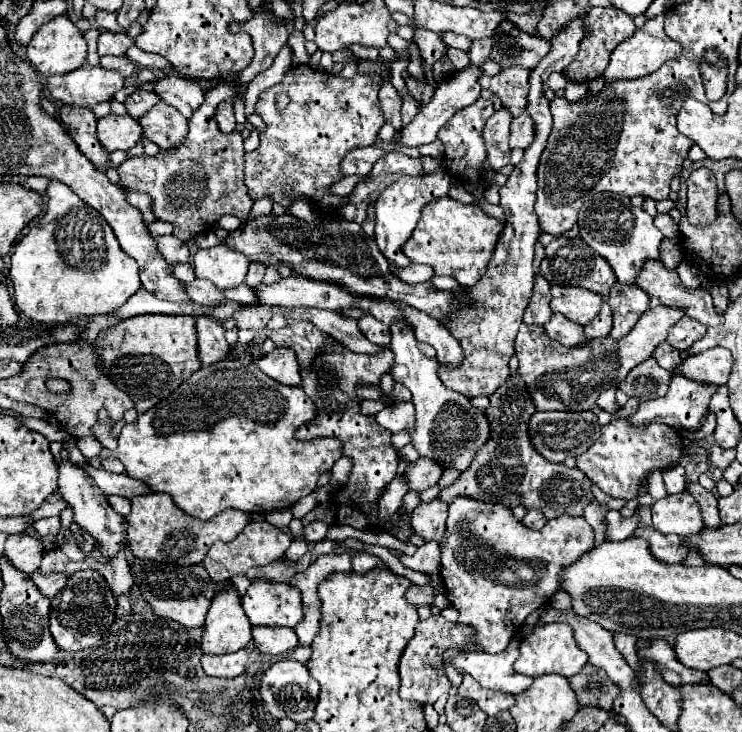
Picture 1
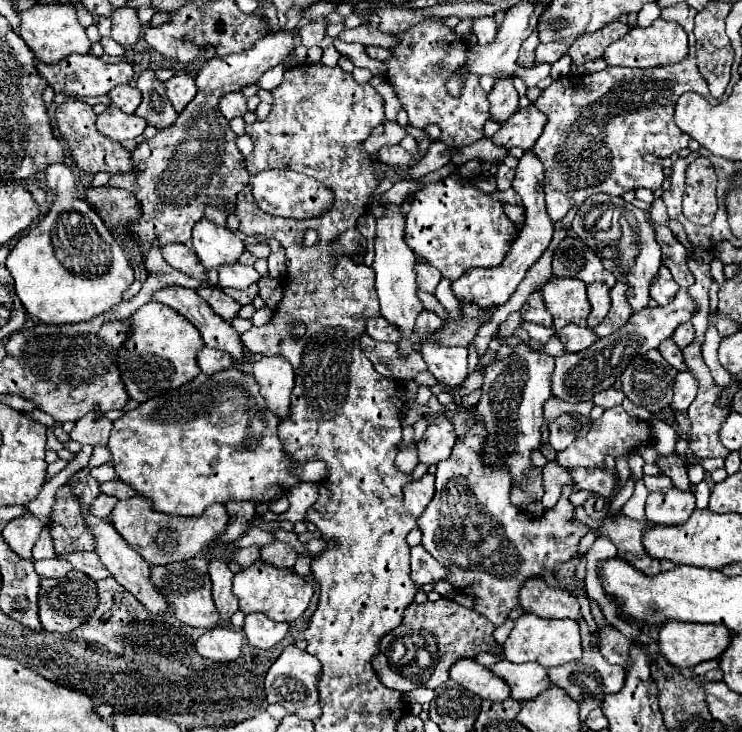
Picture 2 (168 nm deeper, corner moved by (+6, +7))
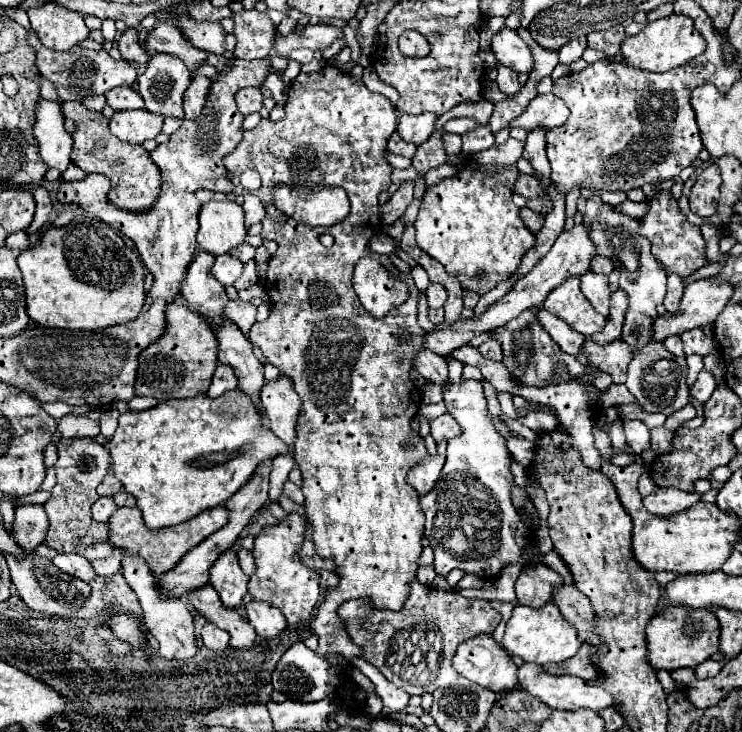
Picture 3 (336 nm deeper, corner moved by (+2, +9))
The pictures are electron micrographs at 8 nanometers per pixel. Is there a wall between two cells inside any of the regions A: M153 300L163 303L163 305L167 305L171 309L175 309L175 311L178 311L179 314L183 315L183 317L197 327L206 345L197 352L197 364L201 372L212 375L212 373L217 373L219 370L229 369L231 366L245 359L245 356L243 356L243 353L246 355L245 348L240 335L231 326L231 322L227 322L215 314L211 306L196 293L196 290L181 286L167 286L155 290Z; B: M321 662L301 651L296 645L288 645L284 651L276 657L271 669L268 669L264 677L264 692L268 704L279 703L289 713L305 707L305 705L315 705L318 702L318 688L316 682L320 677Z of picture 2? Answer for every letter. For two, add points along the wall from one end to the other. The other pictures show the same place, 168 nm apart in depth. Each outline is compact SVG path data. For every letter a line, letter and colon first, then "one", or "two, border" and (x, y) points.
A: two, border (205, 346), (224, 350), (235, 363)
B: one

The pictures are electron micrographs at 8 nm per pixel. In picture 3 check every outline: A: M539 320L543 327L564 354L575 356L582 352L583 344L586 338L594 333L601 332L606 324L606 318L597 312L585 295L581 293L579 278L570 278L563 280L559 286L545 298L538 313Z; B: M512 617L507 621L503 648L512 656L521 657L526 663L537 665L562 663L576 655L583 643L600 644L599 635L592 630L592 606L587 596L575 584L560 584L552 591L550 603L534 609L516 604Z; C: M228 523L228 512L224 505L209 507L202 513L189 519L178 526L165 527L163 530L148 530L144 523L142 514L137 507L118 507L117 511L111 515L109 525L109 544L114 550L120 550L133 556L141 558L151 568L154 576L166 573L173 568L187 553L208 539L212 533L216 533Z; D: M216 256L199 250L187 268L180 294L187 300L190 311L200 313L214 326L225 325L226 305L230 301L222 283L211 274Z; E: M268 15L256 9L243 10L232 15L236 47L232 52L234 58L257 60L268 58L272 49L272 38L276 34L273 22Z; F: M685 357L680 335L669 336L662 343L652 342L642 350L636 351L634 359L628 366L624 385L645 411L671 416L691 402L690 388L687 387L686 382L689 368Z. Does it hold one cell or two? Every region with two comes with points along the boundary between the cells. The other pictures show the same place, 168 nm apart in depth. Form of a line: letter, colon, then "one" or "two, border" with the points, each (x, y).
A: two, border (541, 307), (561, 318), (572, 329), (586, 337)
B: two, border (551, 602), (576, 630), (577, 635), (583, 642)
C: one
D: one
E: one
F: two, border (661, 344), (672, 354), (683, 355)

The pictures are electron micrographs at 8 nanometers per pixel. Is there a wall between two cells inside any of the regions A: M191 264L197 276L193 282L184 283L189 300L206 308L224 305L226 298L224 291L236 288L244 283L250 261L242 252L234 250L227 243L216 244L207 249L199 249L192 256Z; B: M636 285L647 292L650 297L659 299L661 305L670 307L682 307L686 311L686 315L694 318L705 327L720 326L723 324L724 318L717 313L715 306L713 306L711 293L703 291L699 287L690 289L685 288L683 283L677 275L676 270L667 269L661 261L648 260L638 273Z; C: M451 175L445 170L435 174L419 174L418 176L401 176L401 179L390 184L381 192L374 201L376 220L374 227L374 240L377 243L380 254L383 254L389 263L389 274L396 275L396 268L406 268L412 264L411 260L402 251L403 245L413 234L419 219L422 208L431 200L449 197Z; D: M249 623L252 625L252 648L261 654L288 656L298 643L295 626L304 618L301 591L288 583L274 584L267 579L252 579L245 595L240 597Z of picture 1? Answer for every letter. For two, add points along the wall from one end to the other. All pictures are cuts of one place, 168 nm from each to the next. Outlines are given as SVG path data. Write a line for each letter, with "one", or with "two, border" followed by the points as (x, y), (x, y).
A: two, border (196, 279), (208, 279), (223, 291)
B: one
C: one
D: two, border (252, 626), (288, 626), (294, 629)

